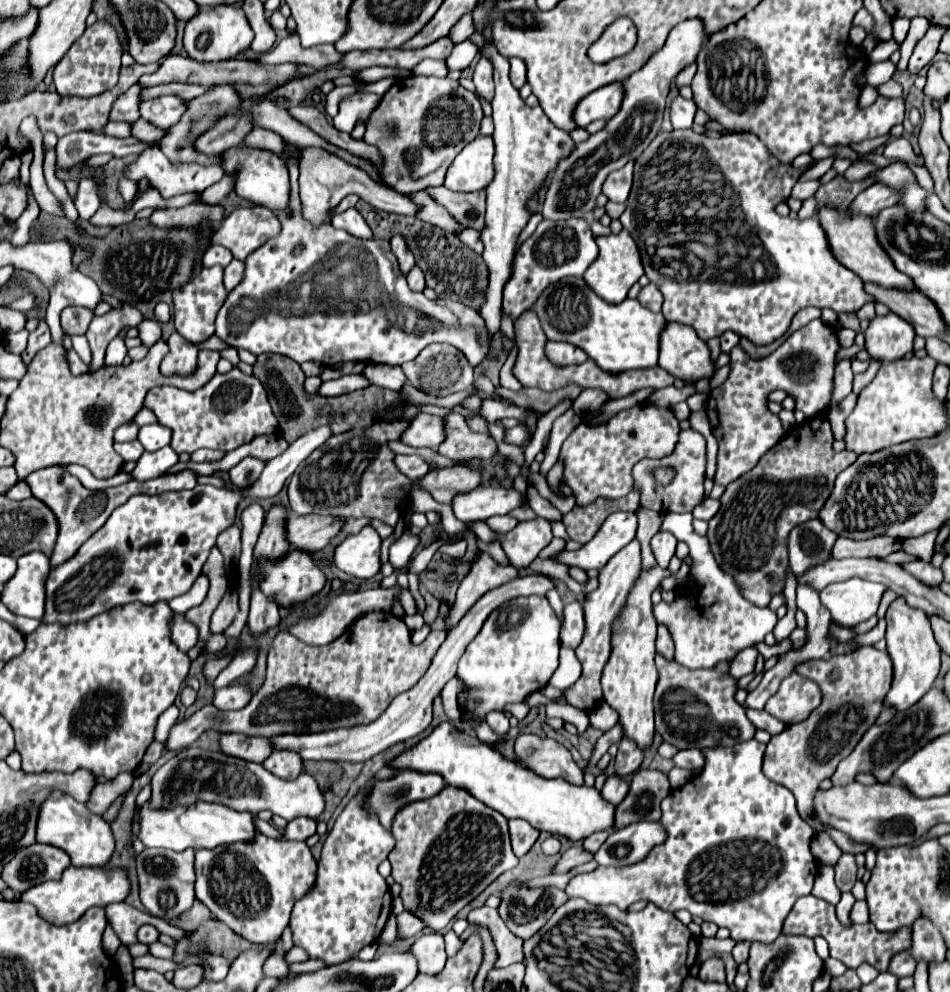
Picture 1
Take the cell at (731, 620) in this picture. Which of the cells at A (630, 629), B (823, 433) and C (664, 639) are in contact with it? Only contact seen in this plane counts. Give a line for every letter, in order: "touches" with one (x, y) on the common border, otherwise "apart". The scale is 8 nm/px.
A: touches (653, 614)
B: touches (731, 577)
C: touches (671, 636)

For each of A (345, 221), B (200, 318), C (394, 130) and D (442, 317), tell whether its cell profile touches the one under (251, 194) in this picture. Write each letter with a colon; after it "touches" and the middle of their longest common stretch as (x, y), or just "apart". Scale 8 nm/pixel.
A: apart
B: apart
C: apart
D: touches (289, 192)

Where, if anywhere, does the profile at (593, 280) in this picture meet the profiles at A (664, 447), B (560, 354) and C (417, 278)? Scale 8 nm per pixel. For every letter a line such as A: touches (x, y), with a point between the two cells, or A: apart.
A: apart
B: apart
C: apart

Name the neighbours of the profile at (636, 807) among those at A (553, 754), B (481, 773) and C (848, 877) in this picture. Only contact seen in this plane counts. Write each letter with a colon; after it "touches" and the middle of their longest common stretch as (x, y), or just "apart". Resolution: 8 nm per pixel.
A: apart
B: touches (615, 816)
C: apart

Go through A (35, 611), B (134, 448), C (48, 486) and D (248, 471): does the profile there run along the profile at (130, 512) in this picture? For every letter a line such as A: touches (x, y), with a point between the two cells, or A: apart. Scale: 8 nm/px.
A: touches (44, 593)
B: apart
C: touches (118, 507)
D: touches (253, 480)

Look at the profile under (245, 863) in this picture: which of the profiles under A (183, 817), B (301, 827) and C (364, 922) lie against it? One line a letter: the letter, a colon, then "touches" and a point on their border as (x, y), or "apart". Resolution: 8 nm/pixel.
A: touches (228, 844)
B: touches (294, 840)
C: touches (304, 895)

